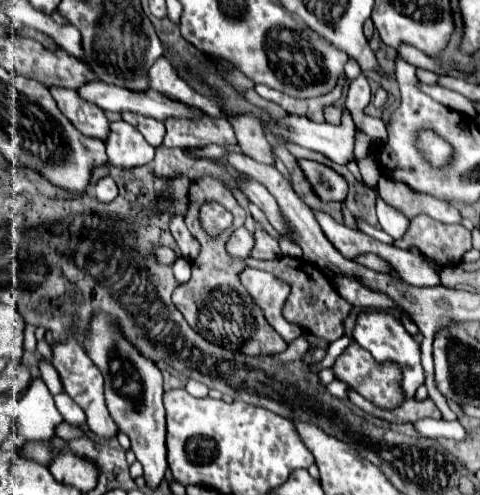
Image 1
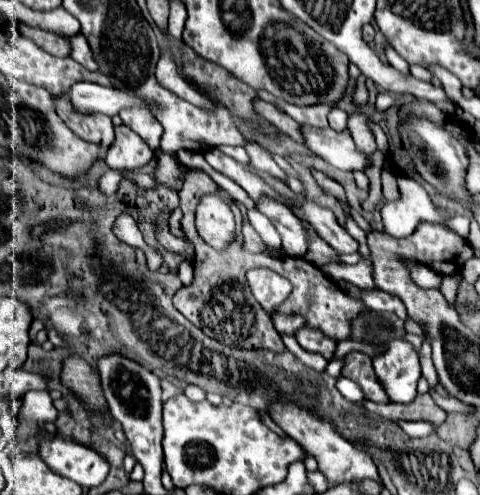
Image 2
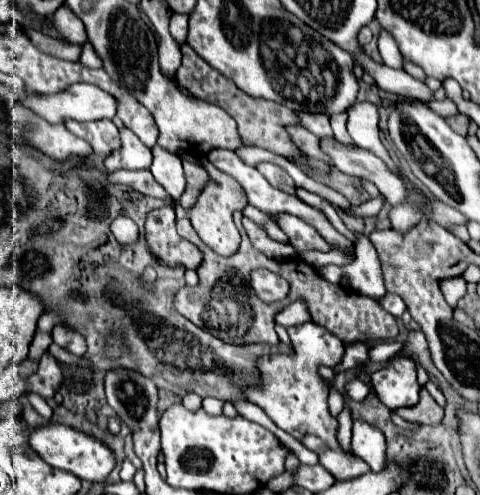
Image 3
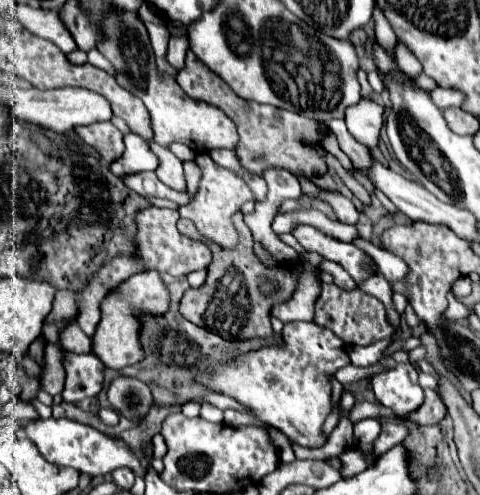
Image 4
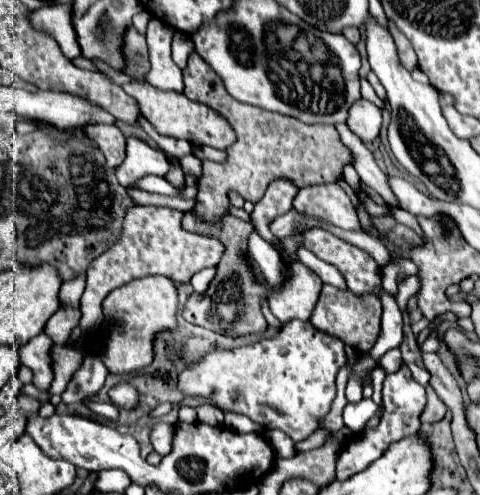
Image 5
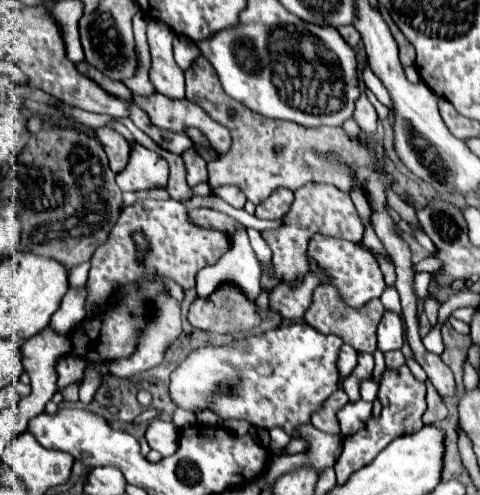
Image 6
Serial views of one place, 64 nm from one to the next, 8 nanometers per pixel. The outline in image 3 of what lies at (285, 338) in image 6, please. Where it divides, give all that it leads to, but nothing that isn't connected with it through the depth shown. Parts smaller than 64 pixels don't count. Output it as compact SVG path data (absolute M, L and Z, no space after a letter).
M306 322L294 328L288 328L290 340L294 344L292 356L264 356L258 360L258 368L262 372L262 384L260 386L244 386L246 398L254 404L258 404L268 418L282 428L284 432L292 434L296 440L300 440L308 450L316 452L320 458L320 464L336 478L358 478L362 474L370 472L370 466L356 456L350 450L344 450L336 438L338 432L338 420L328 410L328 388L324 386L318 366L336 366L344 354L344 344L334 334L330 334L326 328Z

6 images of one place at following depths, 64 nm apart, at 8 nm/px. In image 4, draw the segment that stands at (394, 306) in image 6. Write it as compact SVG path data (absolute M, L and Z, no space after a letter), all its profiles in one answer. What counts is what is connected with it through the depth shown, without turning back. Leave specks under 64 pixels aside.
M364 242L362 248L364 248L366 252L372 252L372 256L376 258L376 262L378 262L378 266L380 266L380 270L382 270L382 274L384 274L384 278L386 278L388 282L394 282L394 280L400 280L400 278L406 276L408 268L406 268L406 264L404 264L398 256L386 252L384 248L380 248L380 246L374 244L374 242Z

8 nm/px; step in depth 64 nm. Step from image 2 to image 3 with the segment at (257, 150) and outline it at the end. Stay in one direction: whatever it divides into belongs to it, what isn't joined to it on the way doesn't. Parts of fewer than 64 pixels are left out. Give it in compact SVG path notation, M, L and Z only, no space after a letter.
M260 162L260 164L256 166L256 170L258 170L274 188L280 188L280 190L284 190L284 192L294 194L296 184L294 184L294 180L292 180L280 166L270 164L270 162Z

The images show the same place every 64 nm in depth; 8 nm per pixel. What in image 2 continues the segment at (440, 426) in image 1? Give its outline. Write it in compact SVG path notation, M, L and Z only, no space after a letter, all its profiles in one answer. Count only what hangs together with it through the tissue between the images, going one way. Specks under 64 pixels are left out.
M398 422L398 424L408 436L420 436L420 438L430 436L436 430L436 424L430 424L430 422Z

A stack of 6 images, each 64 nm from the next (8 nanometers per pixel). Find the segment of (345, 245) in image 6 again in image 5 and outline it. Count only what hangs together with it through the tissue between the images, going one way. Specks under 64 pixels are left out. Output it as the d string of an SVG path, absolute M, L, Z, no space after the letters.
M322 228L302 232L302 244L312 250L320 260L334 264L346 278L348 290L370 294L382 284L380 266L362 248L348 244Z

